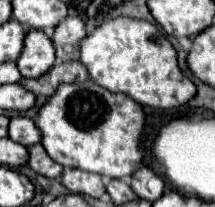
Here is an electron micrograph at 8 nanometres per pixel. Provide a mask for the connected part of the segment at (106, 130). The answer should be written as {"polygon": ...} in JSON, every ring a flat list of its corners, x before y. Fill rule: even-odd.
{"polygon":[[92,80,80,84,60,84,40,106,36,126,40,128,40,142,44,150,64,168,80,168,104,178,124,178,130,176,134,166,142,160,142,106,130,96,108,92]]}

